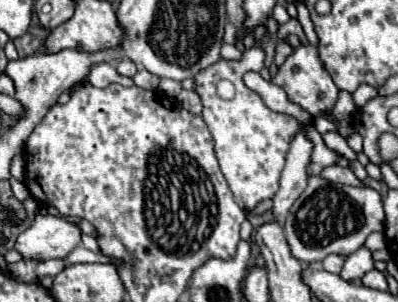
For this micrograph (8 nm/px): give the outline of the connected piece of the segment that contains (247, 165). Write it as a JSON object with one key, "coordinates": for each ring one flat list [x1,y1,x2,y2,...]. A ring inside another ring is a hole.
{"coordinates":[[251,48,243,52,243,60,231,62,221,60,207,70,197,74,195,92,203,100,203,120,209,126,209,132,215,140,215,154,221,166,221,172,235,196,235,202,243,210,251,210,261,200,273,198,279,188,279,176,285,166,285,154,289,150,289,142,293,134,299,130,299,122,293,116,279,114,269,110,259,94,251,92,243,84,243,74,247,70,259,72,263,68,265,52,259,48],[229,80,235,86,235,96,231,100,219,100,217,82]]}

